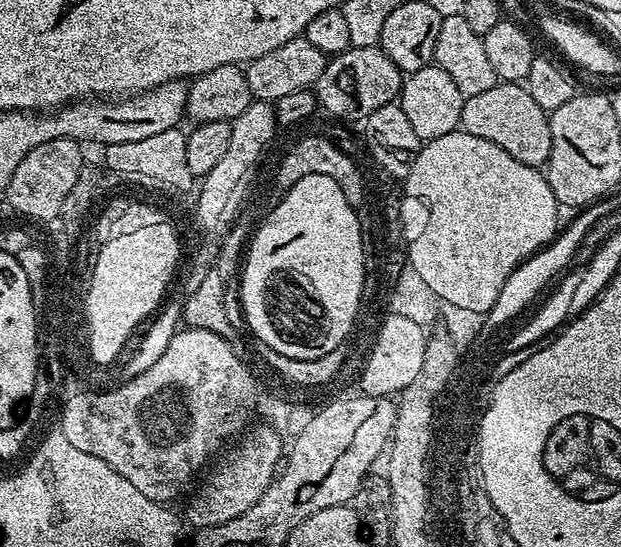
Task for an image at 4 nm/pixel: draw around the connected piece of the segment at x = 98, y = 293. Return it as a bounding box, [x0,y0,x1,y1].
[90,220,178,367]

